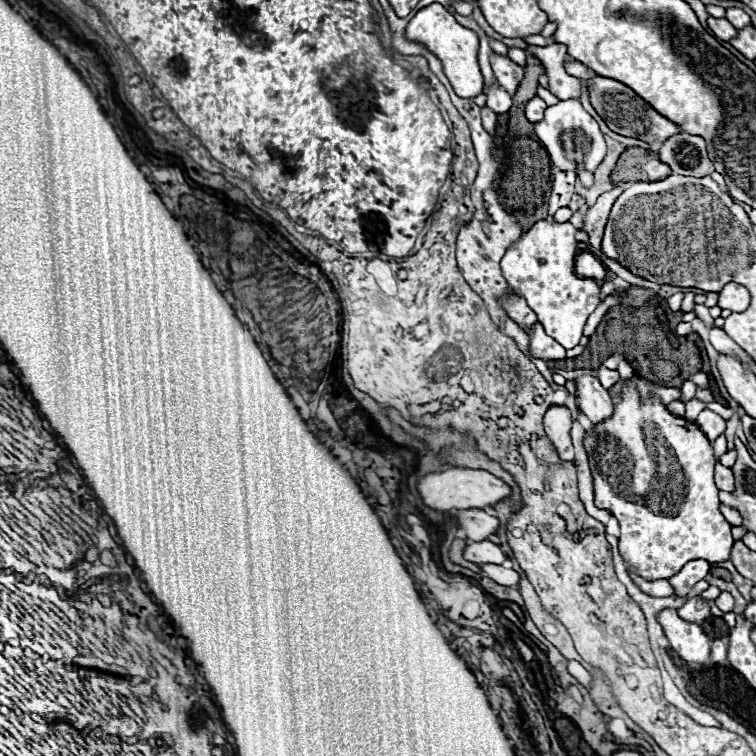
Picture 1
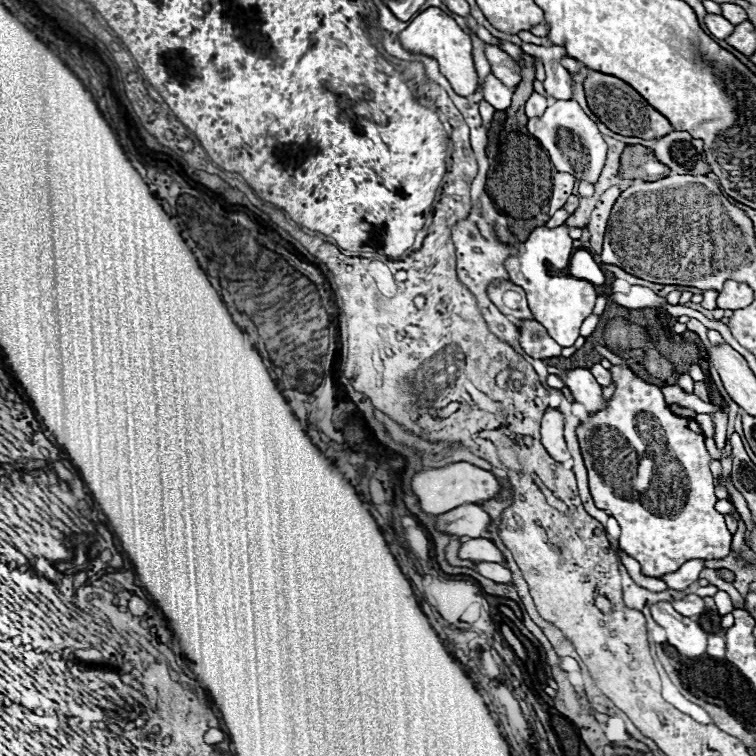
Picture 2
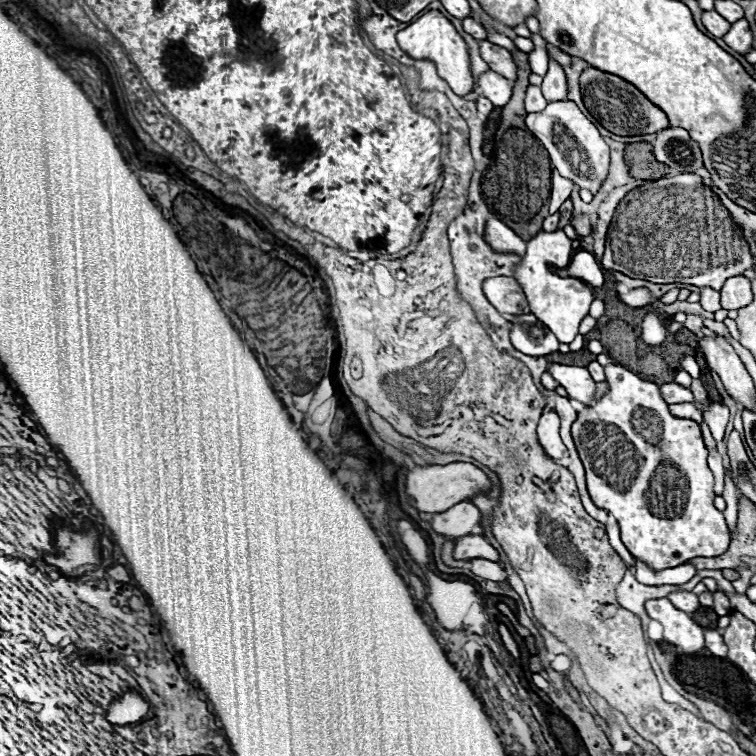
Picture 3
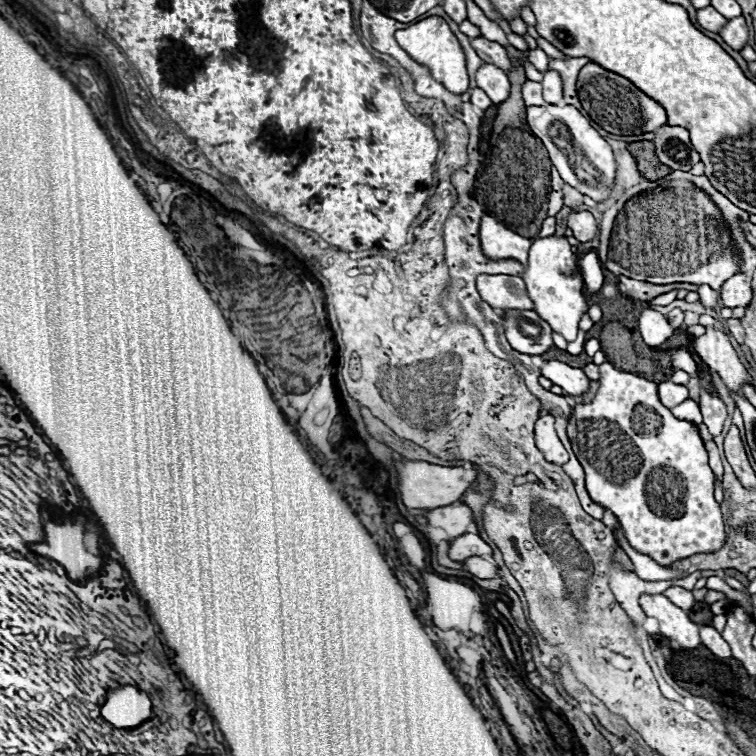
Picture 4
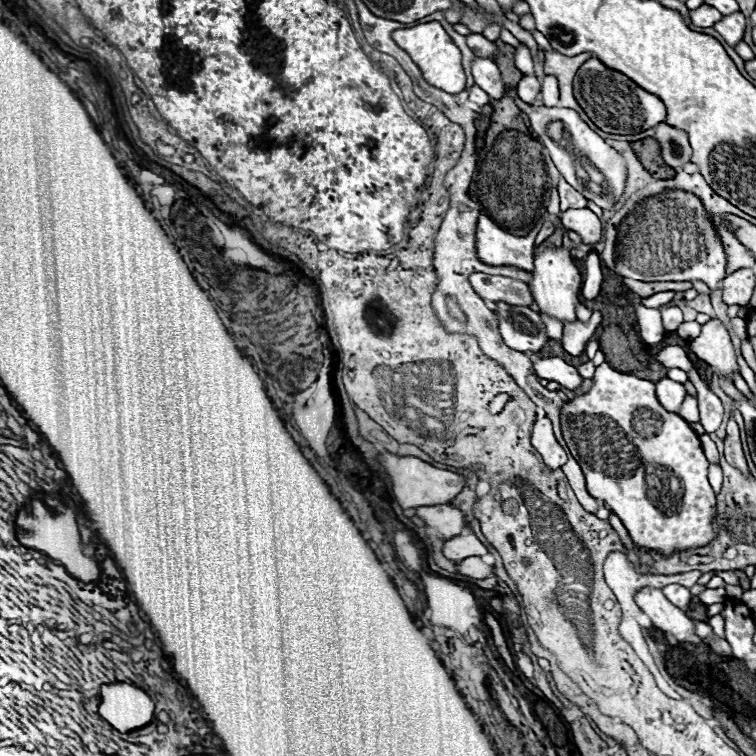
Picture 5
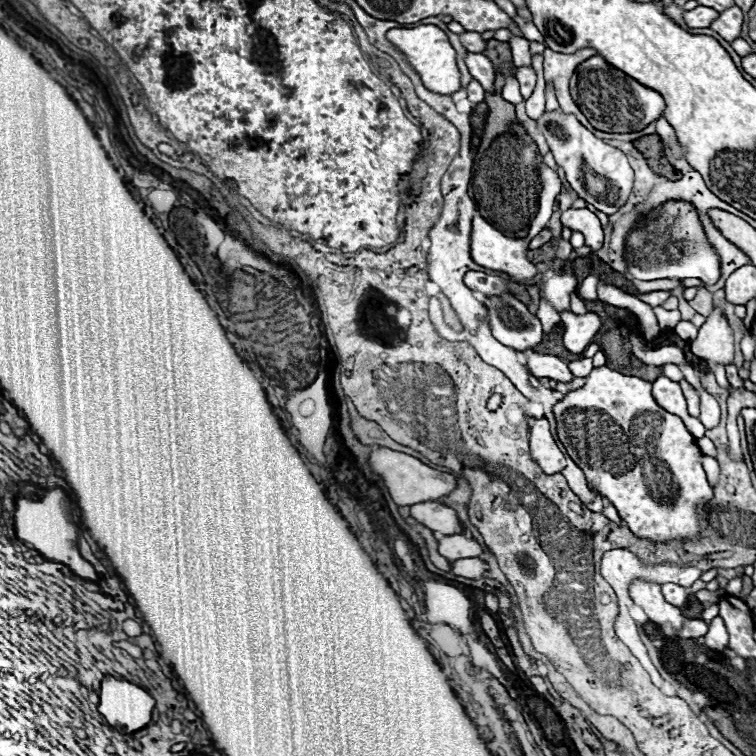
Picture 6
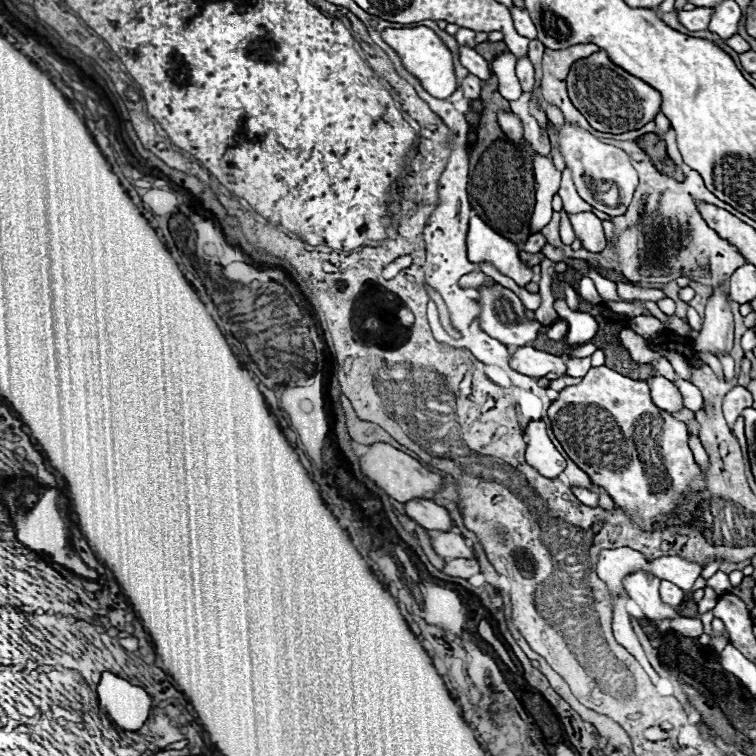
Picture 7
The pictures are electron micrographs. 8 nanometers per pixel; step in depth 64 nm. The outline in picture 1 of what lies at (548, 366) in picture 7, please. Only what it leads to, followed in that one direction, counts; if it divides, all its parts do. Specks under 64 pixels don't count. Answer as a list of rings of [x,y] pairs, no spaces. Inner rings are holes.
[[[578,376],[574,378],[574,384],[578,406],[592,420],[592,424],[598,424],[604,418],[612,416],[614,412],[612,398],[608,396],[608,390],[602,388],[594,376]]]

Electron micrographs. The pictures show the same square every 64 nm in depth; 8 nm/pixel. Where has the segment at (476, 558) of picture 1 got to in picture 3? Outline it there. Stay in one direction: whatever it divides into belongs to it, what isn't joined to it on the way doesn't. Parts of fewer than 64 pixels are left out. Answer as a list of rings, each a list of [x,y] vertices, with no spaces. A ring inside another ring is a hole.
[[[468,534],[454,540],[454,558],[456,560],[472,560],[472,558],[486,558],[496,562],[498,552],[484,540],[480,534]]]

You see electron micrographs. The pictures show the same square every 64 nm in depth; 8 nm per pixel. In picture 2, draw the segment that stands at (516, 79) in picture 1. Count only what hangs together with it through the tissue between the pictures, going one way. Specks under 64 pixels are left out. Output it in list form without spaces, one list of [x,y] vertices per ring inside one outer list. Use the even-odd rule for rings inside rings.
[[[486,44],[484,54],[492,66],[492,74],[500,80],[504,80],[504,84],[508,84],[508,88],[514,88],[520,82],[520,66],[514,58],[510,58],[502,48]]]

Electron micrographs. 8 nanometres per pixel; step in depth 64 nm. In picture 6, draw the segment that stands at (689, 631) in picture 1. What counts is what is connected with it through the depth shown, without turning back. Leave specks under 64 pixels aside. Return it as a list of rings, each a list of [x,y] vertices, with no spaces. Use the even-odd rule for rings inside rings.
[[[634,580],[630,584],[630,596],[632,600],[644,608],[646,616],[650,622],[654,624],[670,624],[672,628],[680,628],[684,624],[684,616],[682,616],[682,610],[668,604],[664,598],[662,598],[662,592],[660,592],[660,584],[656,582],[646,582],[646,580]]]

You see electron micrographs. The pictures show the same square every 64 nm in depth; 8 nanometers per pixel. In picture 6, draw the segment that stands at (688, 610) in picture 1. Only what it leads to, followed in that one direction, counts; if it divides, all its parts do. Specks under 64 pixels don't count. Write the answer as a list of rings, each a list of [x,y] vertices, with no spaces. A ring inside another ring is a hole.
[[[662,584],[662,594],[666,598],[666,602],[682,608],[686,604],[686,598],[688,598],[688,592],[686,588],[678,586],[678,584]]]

